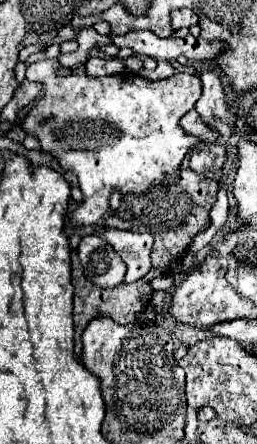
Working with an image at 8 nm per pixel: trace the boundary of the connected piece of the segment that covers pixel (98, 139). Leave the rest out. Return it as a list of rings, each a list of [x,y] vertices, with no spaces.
[[[58,59],[36,61],[26,67],[28,81],[40,81],[44,85],[44,95],[34,103],[30,113],[22,121],[22,131],[28,135],[38,135],[40,149],[50,153],[64,171],[72,171],[78,177],[78,187],[82,191],[80,205],[68,215],[72,227],[94,225],[110,211],[110,195],[120,191],[120,197],[146,195],[152,187],[164,185],[168,179],[176,179],[184,157],[200,145],[200,139],[182,131],[180,119],[194,109],[200,97],[202,81],[194,73],[176,73],[164,81],[148,81],[138,73],[118,73],[108,77],[88,77],[84,67],[74,67],[72,75],[60,77],[56,69]]]

